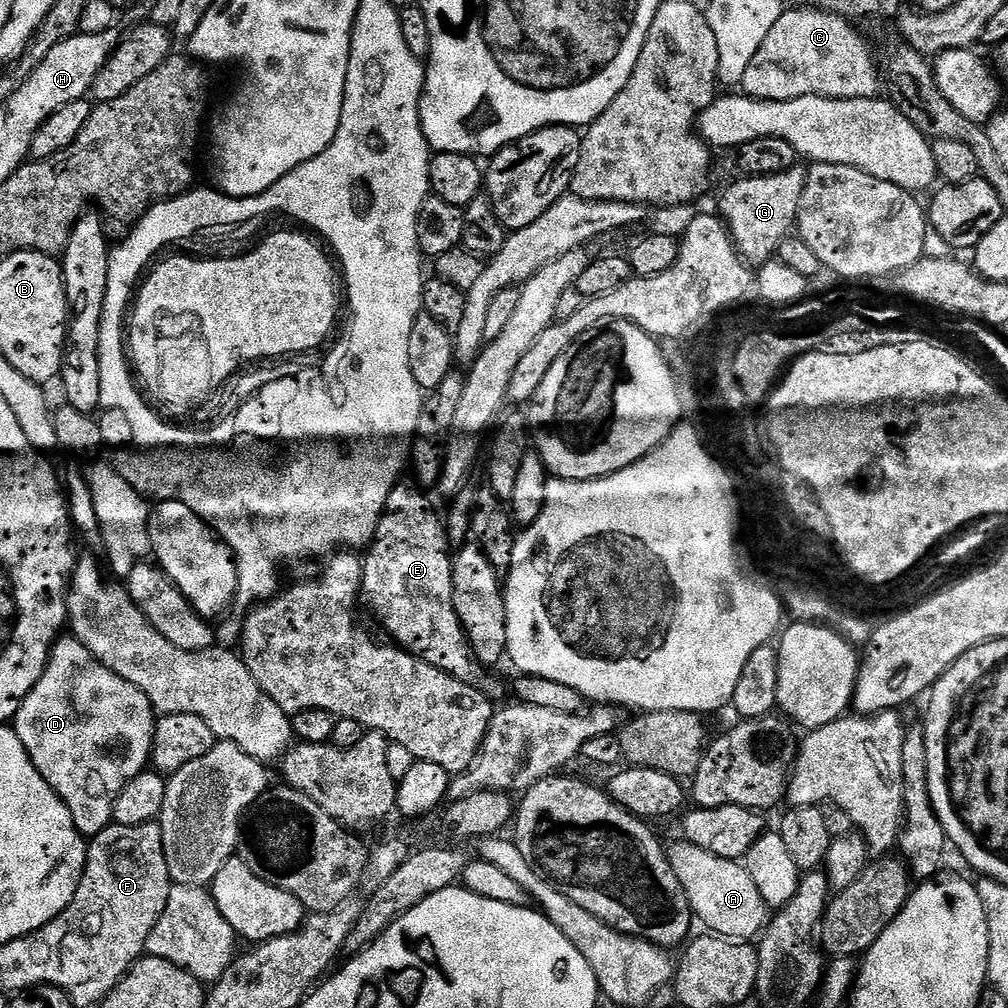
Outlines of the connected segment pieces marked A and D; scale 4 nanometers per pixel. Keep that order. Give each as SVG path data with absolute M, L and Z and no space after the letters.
M679 842L667 849L668 861L672 863L674 874L678 874L678 882L682 882L682 890L686 890L686 898L692 907L693 917L705 924L709 933L724 936L727 940L752 942L763 933L769 919L770 909L765 904L762 894L758 894L758 886L754 886L754 878L750 878L747 867L741 861L718 858L718 854L710 854L698 846L687 842Z
M64 634L53 644L42 678L38 678L34 690L26 694L16 711L14 730L22 746L26 746L26 754L30 754L38 774L42 774L66 802L76 829L85 838L91 838L113 823L112 807L118 794L149 767L157 719L158 713L150 698L146 698L138 686L126 682L126 678L118 678L114 670L106 670L75 636Z

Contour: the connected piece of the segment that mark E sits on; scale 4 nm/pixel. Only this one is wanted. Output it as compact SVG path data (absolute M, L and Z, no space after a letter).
M397 483L392 497L386 502L384 513L380 516L380 525L376 527L376 536L366 549L363 557L364 573L360 595L363 607L376 615L378 623L384 627L389 641L397 648L403 648L412 656L424 660L430 666L458 678L458 682L476 688L486 694L489 700L499 702L504 696L504 688L496 676L487 676L485 665L477 660L464 633L462 622L454 610L454 586L452 585L452 558L448 542L448 529L445 521L432 509L425 493L411 483Z

